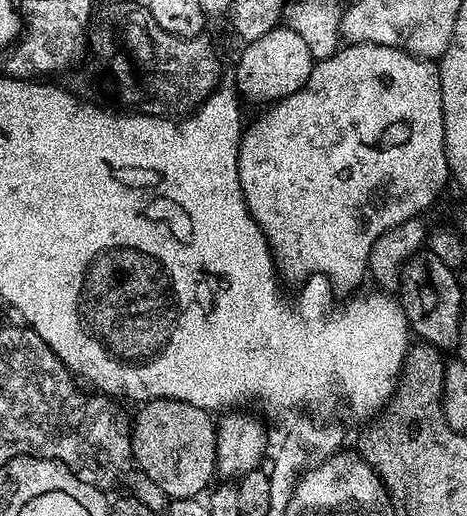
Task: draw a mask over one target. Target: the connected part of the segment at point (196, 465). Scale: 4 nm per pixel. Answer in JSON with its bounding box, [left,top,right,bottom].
[129,398,217,500]

